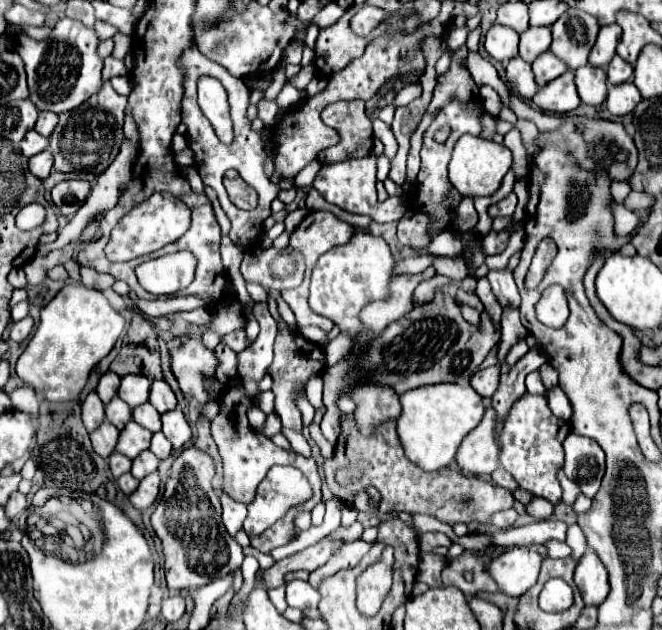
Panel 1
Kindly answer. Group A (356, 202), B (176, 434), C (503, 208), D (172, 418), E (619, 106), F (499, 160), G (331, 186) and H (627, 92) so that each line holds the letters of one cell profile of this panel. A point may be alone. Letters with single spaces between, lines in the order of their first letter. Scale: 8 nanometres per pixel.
A G
B D
C
E H
F

